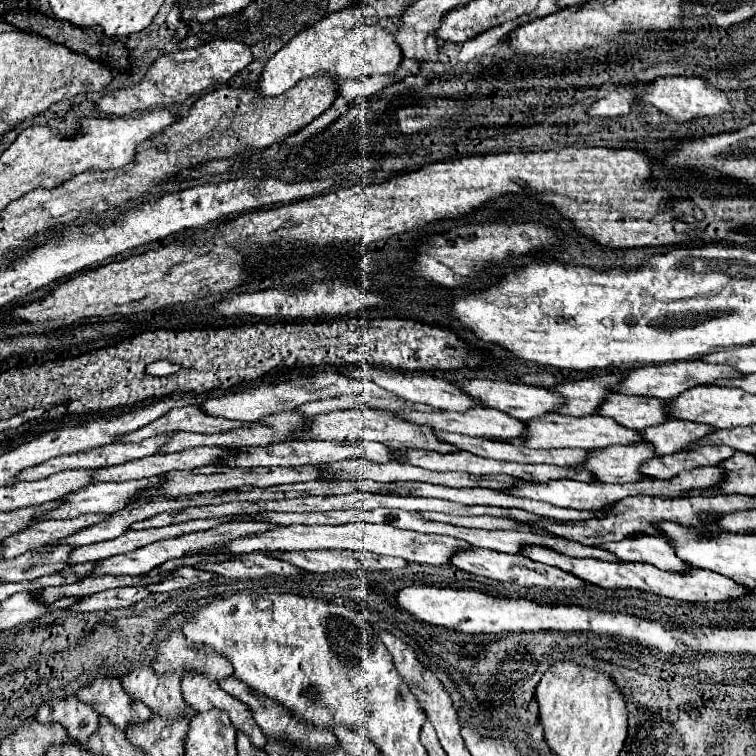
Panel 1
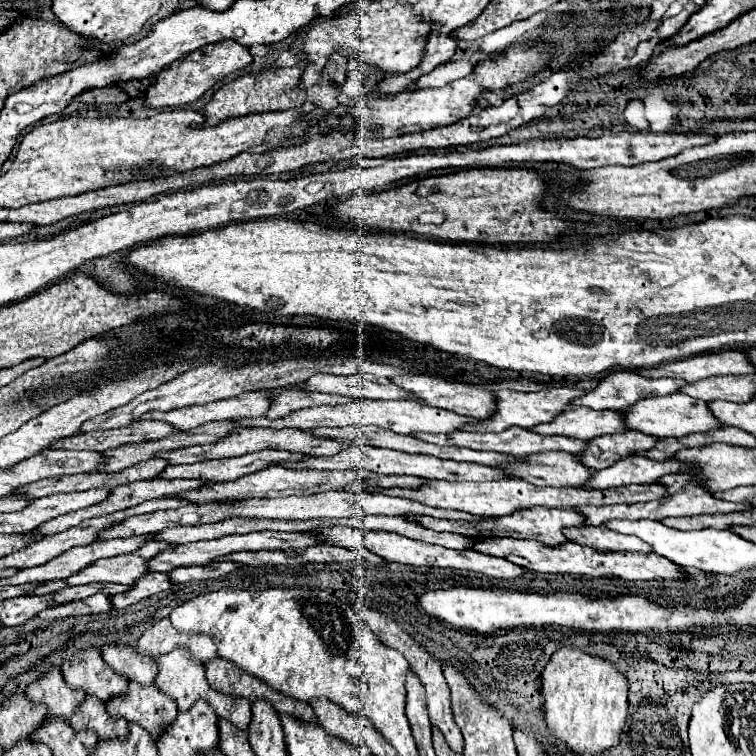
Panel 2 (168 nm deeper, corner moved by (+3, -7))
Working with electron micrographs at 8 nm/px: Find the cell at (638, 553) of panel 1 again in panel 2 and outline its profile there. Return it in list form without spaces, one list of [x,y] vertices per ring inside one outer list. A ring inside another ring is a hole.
[[[577,526],[577,528],[565,528],[565,538],[577,544],[587,544],[597,550],[631,550],[631,552],[651,552],[649,544],[643,540],[637,540],[635,536],[625,536],[619,532],[613,532],[605,526]]]

